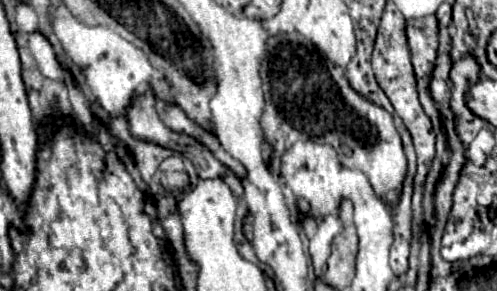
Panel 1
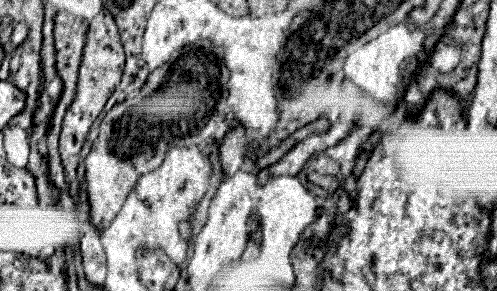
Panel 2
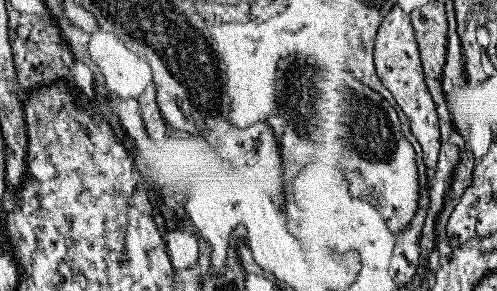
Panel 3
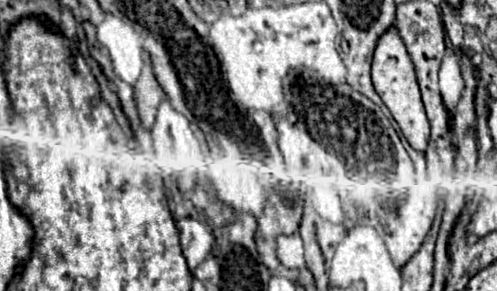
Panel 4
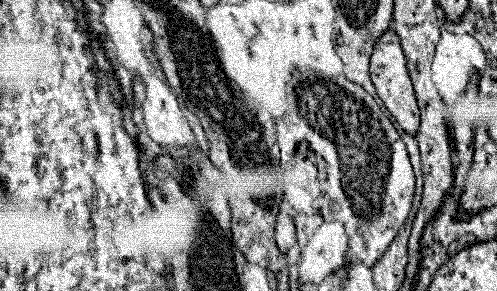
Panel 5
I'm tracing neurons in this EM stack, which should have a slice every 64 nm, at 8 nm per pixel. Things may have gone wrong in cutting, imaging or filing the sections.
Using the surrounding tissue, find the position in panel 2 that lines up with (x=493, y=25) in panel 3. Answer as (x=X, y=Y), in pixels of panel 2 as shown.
(x=4, y=32)

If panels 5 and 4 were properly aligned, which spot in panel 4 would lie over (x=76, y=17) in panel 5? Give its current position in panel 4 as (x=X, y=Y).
(x=79, y=37)

